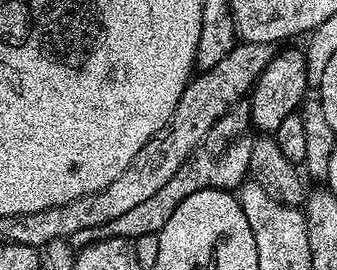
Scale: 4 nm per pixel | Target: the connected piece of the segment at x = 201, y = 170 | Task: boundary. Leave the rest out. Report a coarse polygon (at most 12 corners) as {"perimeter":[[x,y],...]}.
{"perimeter":[[238,102],[207,130],[184,166],[103,226],[71,237],[80,250],[122,236],[132,242],[167,226],[183,198],[240,189],[255,129]]}

